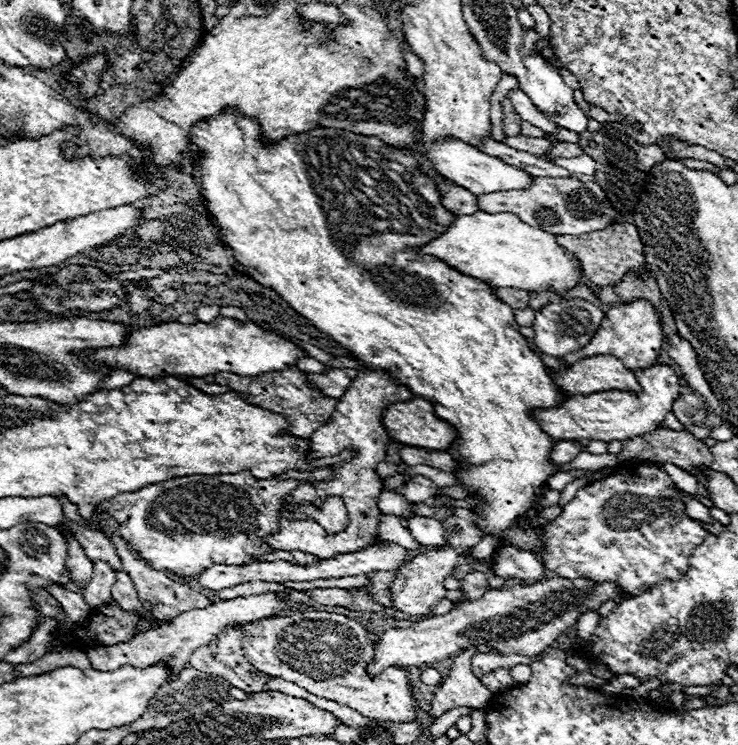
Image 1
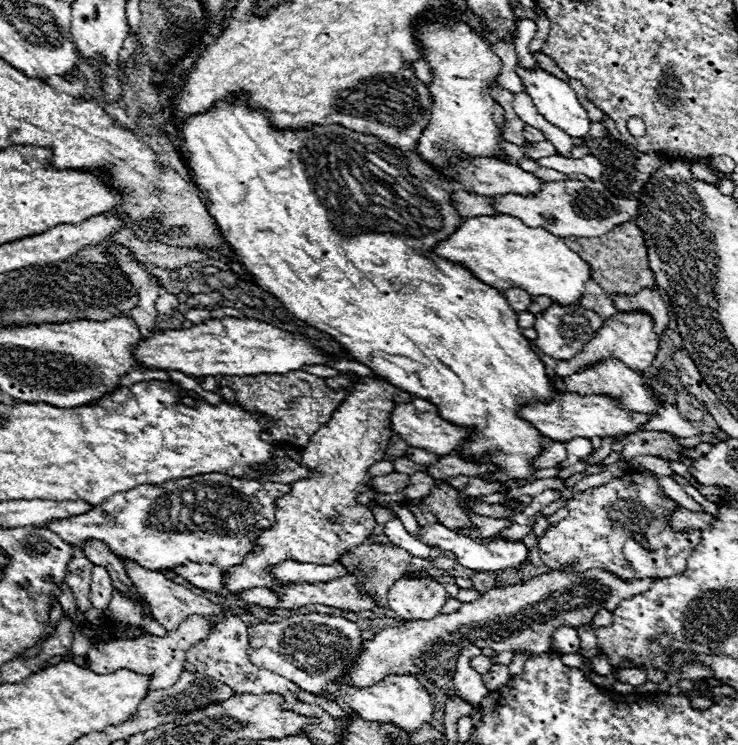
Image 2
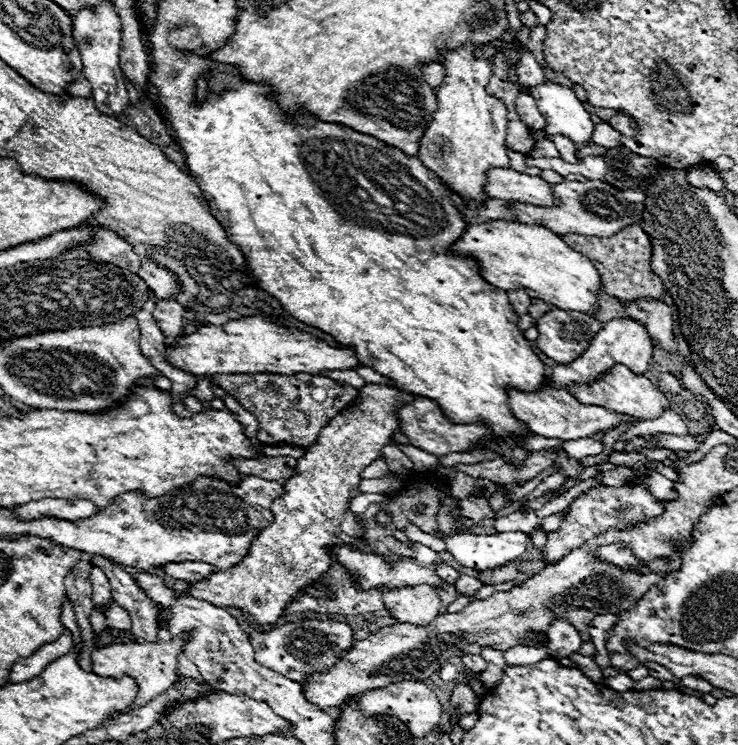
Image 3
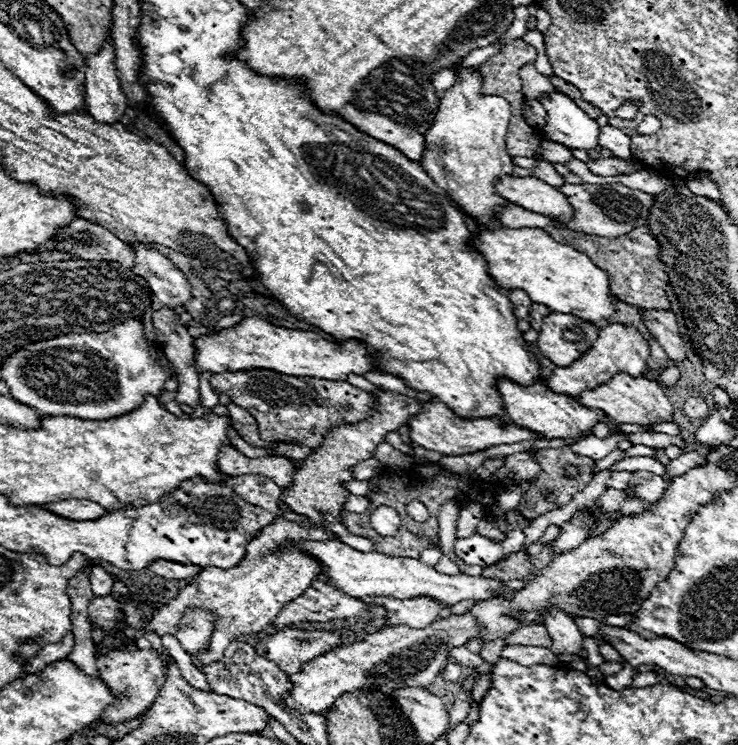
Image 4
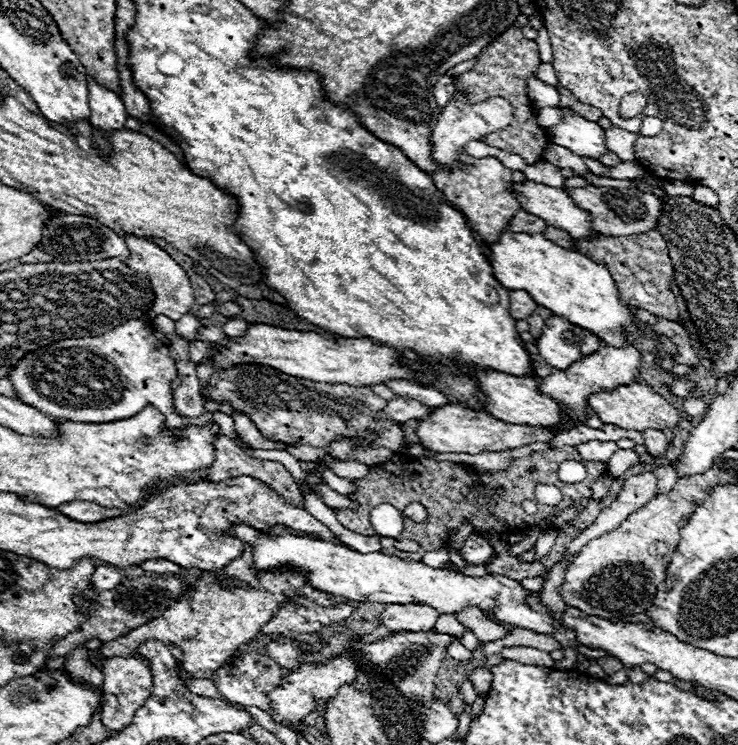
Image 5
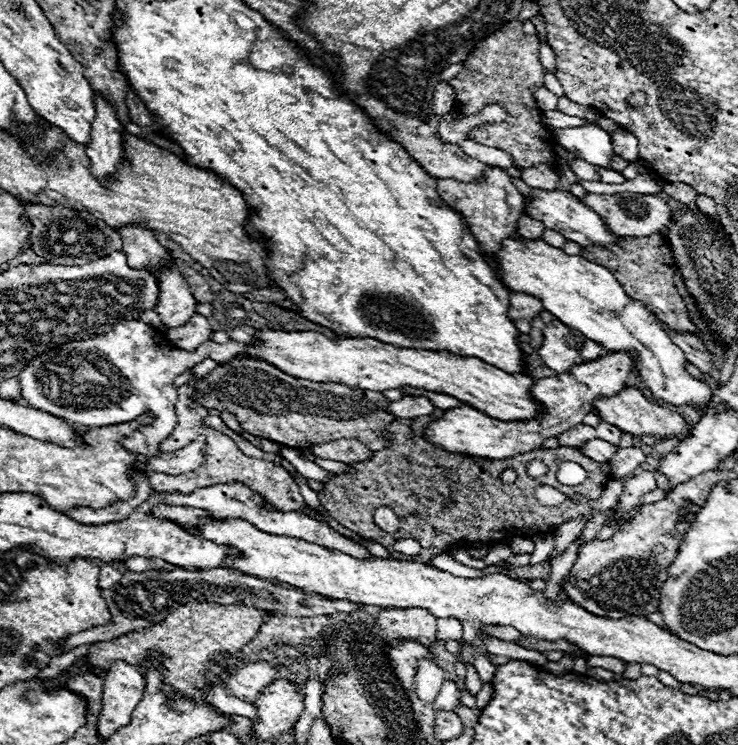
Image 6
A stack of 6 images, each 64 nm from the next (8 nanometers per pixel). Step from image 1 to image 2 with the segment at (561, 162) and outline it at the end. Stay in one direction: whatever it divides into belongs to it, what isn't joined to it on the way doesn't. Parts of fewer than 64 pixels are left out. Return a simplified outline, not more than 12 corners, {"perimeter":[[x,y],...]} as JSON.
{"perimeter":[[548,156],[540,166],[600,180],[602,164],[594,156]]}

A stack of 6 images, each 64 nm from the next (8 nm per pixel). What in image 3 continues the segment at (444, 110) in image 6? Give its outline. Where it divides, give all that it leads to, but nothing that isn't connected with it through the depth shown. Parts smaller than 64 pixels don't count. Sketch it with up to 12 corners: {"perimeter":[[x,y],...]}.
{"perimeter":[[442,64],[426,66],[424,80],[432,88],[444,84]]}

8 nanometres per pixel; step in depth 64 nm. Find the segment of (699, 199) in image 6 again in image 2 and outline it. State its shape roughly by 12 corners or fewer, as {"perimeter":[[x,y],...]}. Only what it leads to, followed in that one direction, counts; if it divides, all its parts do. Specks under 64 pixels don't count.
{"perimeter":[[690,164],[696,180],[716,186],[720,176],[708,164]]}

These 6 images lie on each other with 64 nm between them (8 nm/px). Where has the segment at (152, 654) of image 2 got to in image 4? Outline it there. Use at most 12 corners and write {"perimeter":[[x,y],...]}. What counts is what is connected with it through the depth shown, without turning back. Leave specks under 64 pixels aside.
{"perimeter":[[110,650],[96,658],[122,724],[154,702],[164,682],[156,650]]}

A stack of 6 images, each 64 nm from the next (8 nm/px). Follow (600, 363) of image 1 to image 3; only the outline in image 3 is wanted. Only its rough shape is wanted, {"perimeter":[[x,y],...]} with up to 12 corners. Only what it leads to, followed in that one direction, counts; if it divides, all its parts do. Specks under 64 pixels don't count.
{"perimeter":[[616,364],[590,386],[568,388],[582,404],[654,420],[670,408],[662,390]]}

